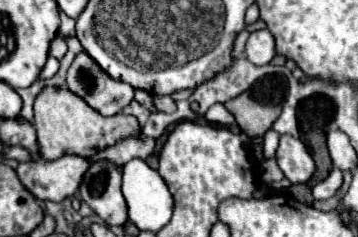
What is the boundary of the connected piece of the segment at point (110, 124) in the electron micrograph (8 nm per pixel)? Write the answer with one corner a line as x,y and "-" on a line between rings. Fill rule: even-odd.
44,87
42,93
34,101
34,127
38,135
38,145
40,145
40,155
46,161
58,159
64,153
70,155
82,155
82,157
92,157
92,149
106,149
114,145
116,141
136,135
140,131
140,125
136,117
132,115
112,115
104,117
84,99
78,95
72,95
66,87

